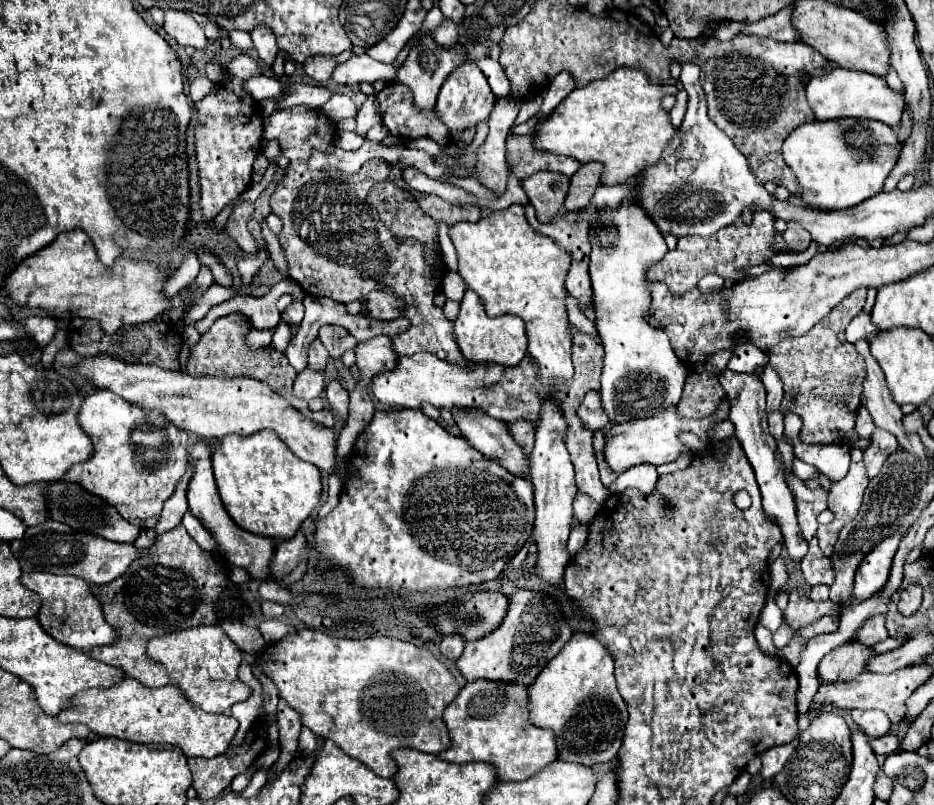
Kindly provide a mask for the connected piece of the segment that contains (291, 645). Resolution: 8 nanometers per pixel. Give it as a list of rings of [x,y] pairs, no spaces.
[[[302,629],[296,635],[280,639],[272,655],[264,649],[254,661],[262,667],[262,673],[274,681],[280,699],[298,711],[304,727],[322,739],[334,741],[346,755],[362,761],[380,777],[394,777],[398,769],[390,757],[394,749],[412,747],[422,753],[440,753],[450,747],[442,713],[446,705],[454,701],[460,687],[446,665],[424,647],[388,637],[340,639],[314,629]]]

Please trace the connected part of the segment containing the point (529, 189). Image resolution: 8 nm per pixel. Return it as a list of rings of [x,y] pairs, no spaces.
[[[542,171],[522,181],[522,189],[526,191],[530,203],[536,209],[536,217],[540,223],[550,223],[560,207],[564,205],[568,193],[570,179],[566,175]]]

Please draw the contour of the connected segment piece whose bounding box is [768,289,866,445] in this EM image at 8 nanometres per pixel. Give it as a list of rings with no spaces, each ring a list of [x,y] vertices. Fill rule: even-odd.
[[[856,289],[836,305],[826,319],[818,321],[806,335],[780,341],[770,353],[770,363],[778,369],[784,381],[784,401],[780,405],[782,413],[796,413],[804,419],[804,429],[800,439],[814,445],[834,445],[846,439],[846,433],[854,429],[856,415],[862,397],[862,381],[866,377],[864,359],[854,345],[842,345],[838,341],[838,331],[860,313],[866,303],[866,289]]]

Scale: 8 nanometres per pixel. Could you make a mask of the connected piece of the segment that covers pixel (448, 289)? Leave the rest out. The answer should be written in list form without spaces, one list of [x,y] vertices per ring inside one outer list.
[[[448,272],[443,279],[442,292],[448,299],[456,299],[462,301],[462,295],[466,291],[466,285],[462,281],[462,277],[456,272]]]

